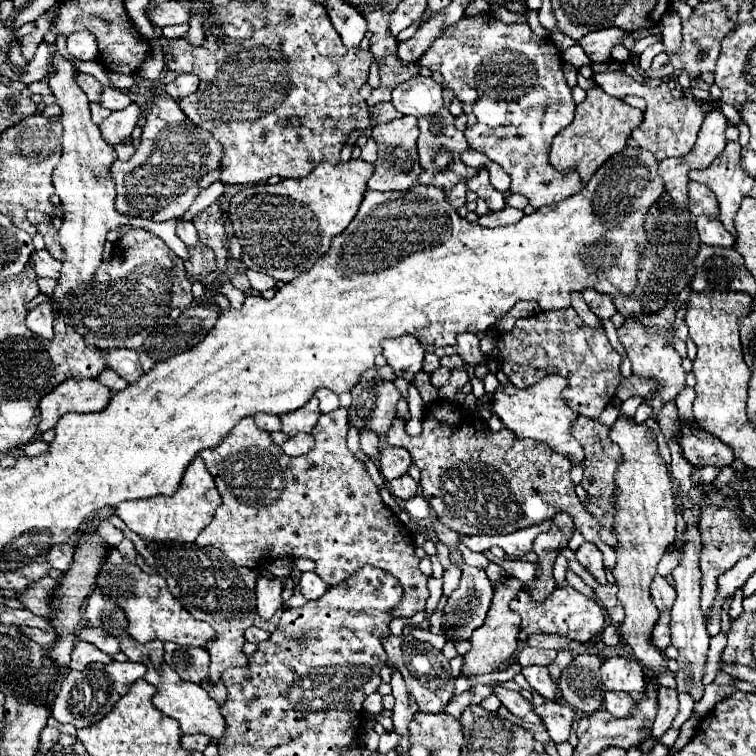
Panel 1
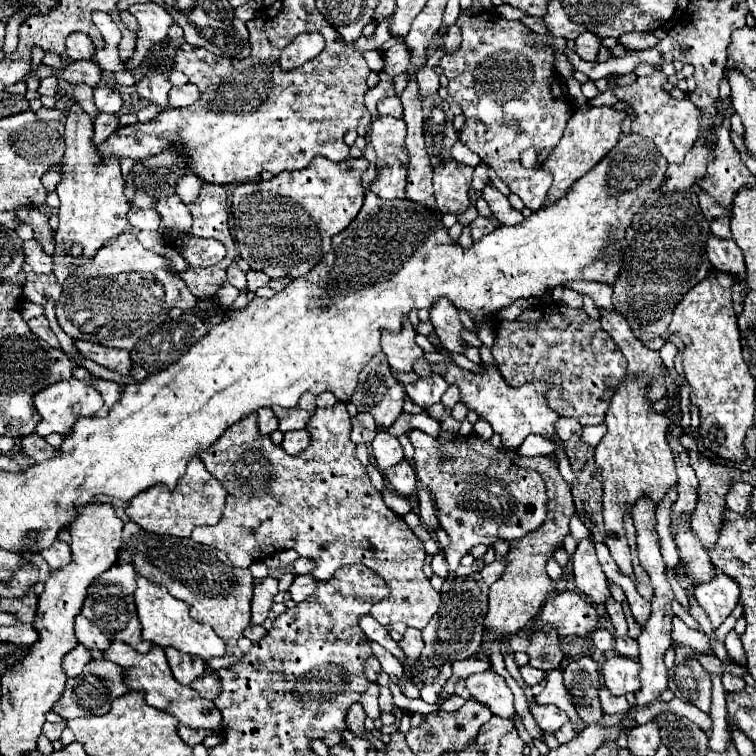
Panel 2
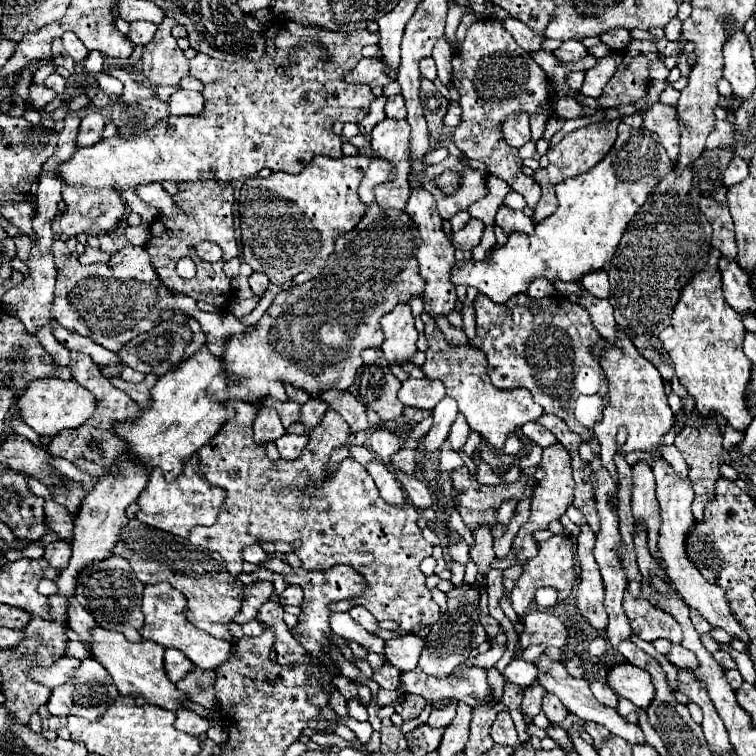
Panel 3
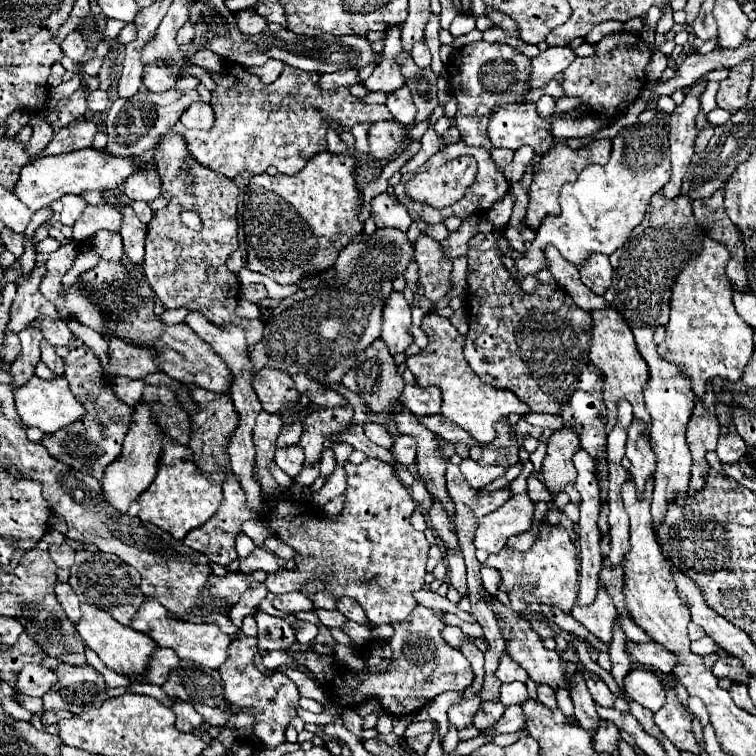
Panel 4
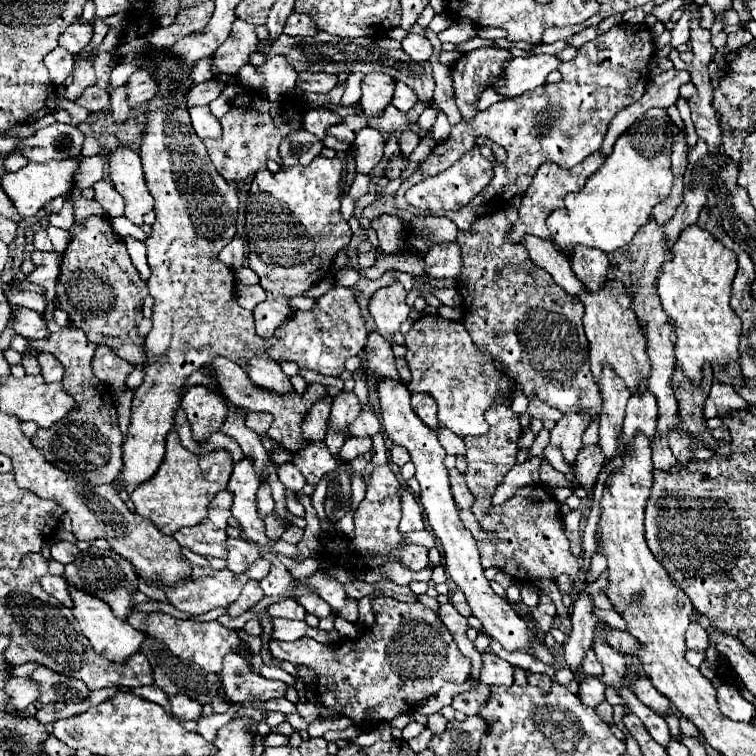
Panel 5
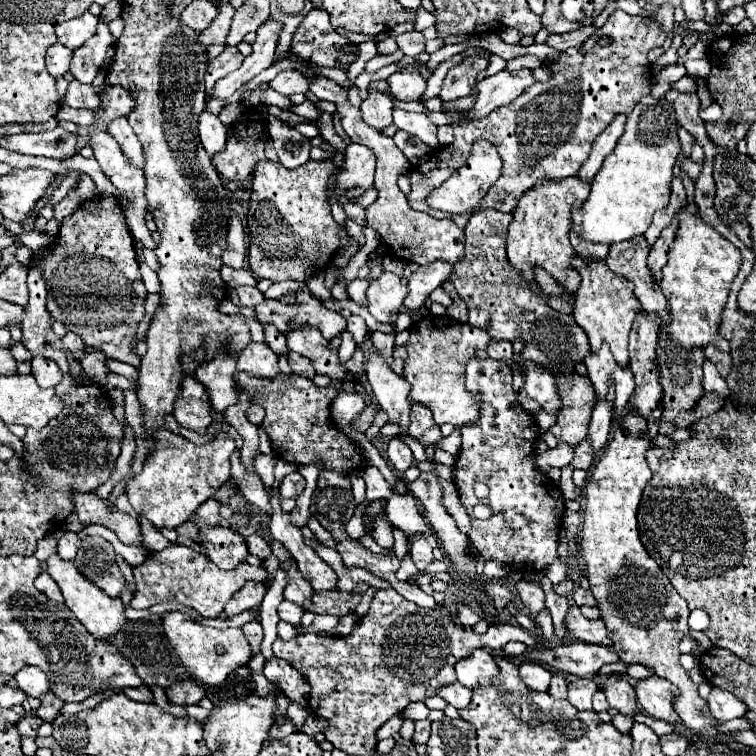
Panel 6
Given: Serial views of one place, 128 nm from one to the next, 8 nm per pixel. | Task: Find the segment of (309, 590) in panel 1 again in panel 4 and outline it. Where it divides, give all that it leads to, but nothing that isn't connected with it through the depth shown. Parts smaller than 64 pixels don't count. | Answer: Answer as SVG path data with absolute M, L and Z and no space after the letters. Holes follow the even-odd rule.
M288 592L288 594L278 594L274 598L274 606L280 612L292 614L292 612L300 612L300 610L312 610L312 600L308 600L302 592Z

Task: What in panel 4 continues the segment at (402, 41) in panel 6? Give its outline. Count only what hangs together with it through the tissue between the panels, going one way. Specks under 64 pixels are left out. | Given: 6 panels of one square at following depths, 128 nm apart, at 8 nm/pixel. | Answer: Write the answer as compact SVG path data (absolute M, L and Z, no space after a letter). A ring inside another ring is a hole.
M420 42L416 44L416 48L412 50L412 60L420 66L420 68L430 68L430 50L426 46L426 42Z

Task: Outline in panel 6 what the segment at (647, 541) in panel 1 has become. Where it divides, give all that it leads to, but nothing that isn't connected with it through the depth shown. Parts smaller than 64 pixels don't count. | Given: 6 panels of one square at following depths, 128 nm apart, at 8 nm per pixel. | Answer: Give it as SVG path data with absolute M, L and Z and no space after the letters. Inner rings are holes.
M576 258L572 264L580 276L580 288L576 292L576 306L574 306L574 320L576 324L588 334L592 352L600 350L600 344L606 342L612 350L612 356L620 368L628 368L628 332L632 328L632 322L642 312L640 302L636 300L632 292L632 282L624 280L624 276L614 274L608 270L604 262L586 262L582 258Z

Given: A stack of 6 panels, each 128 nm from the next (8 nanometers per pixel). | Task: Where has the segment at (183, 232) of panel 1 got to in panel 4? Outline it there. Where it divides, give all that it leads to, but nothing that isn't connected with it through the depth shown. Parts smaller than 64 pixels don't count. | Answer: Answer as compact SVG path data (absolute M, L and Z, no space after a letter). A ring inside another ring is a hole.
M144 172L144 176L132 176L132 180L124 182L124 194L130 200L150 202L162 196L162 180L158 172Z

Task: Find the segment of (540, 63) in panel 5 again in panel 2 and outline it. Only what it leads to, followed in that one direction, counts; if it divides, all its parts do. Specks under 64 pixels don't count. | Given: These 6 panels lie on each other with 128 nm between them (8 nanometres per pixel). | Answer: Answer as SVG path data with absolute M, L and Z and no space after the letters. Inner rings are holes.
M584 32L576 38L576 54L586 60L586 62L596 62L598 60L598 52L602 48L602 38L592 34L592 32Z

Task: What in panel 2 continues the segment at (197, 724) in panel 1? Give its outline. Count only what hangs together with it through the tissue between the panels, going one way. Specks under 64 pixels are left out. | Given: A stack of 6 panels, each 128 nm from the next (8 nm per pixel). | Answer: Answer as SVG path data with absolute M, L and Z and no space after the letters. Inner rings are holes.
M112 642L112 646L108 648L108 652L104 652L104 658L110 660L110 662L116 662L122 668L126 668L128 688L144 692L146 704L150 704L150 706L154 706L154 708L158 708L162 712L172 714L184 726L190 726L190 728L208 728L208 730L214 730L214 732L220 730L222 716L214 708L214 702L202 698L194 688L178 684L174 680L162 648L152 648L148 654L140 654L140 652L136 652L134 648L130 648L124 642Z

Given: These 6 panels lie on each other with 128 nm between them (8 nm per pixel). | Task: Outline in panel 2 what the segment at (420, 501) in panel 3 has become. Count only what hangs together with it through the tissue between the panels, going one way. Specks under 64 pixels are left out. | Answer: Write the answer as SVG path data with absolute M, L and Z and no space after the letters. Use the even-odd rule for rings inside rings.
M426 488L418 490L418 504L420 504L420 518L422 522L430 528L430 530L436 530L440 524L438 524L438 518L436 518L436 512L434 512L434 502L432 502L432 496Z

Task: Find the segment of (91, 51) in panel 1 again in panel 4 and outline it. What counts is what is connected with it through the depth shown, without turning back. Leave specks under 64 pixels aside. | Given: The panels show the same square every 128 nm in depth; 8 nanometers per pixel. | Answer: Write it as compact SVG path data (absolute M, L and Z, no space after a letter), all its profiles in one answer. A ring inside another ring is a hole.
M70 32L70 34L66 36L66 40L60 44L60 48L62 48L62 52L64 52L66 56L70 56L74 62L84 64L86 54L88 54L88 48L86 48L86 42L84 42L84 38L82 38L80 32ZM75 72L70 81L62 82L59 86L55 88L50 88L48 93L49 97L54 98L56 100L61 100L64 98L68 98L71 94L73 94L81 84L81 77L79 72Z

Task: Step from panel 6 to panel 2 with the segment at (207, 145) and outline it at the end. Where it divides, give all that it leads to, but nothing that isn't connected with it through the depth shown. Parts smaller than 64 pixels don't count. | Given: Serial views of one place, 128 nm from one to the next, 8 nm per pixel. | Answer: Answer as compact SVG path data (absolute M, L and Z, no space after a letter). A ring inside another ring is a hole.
M184 84L184 86L174 86L168 94L170 98L170 106L172 108L180 108L180 106L188 106L192 102L196 102L200 96L198 86L196 84Z

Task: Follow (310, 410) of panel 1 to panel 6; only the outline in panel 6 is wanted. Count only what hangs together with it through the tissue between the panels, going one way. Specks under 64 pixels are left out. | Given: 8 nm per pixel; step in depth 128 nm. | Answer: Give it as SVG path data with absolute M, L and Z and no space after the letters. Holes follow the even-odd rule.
M250 342L244 352L238 356L238 370L246 370L248 374L256 378L268 378L274 380L278 378L278 356L270 350L268 344L258 344Z

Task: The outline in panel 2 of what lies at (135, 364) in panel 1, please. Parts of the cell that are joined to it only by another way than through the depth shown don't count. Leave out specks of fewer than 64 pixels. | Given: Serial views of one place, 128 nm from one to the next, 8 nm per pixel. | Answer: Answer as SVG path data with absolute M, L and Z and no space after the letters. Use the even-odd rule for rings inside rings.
M82 340L76 342L76 348L84 358L94 360L104 368L118 372L120 376L132 376L132 358L126 350L104 348L102 344L84 344Z

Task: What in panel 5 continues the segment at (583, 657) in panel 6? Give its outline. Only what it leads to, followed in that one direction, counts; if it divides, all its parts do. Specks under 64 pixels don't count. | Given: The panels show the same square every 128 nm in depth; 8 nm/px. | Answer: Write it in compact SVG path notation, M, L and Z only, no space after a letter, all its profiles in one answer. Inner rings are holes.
M588 650L586 652L586 658L582 660L582 672L584 674L590 674L590 676L600 676L602 674L602 666L596 660L596 654L592 650Z

